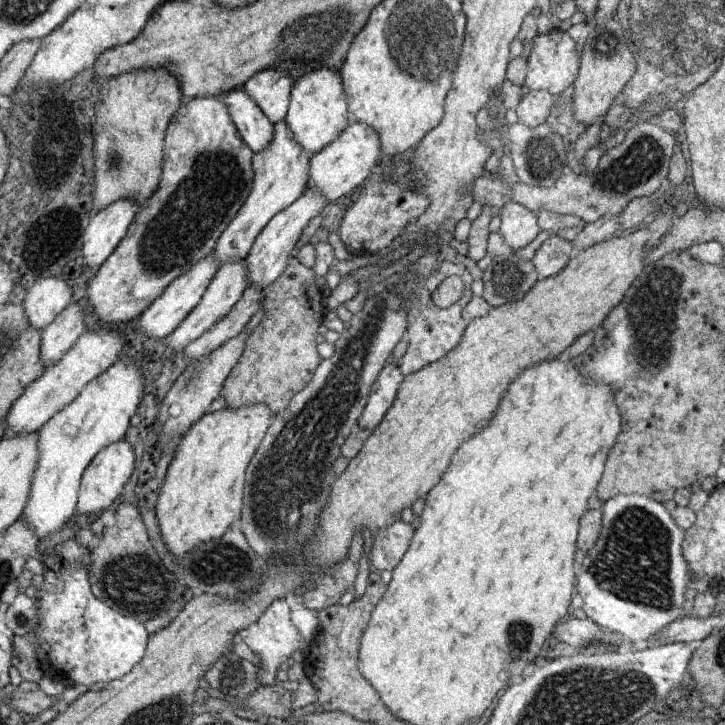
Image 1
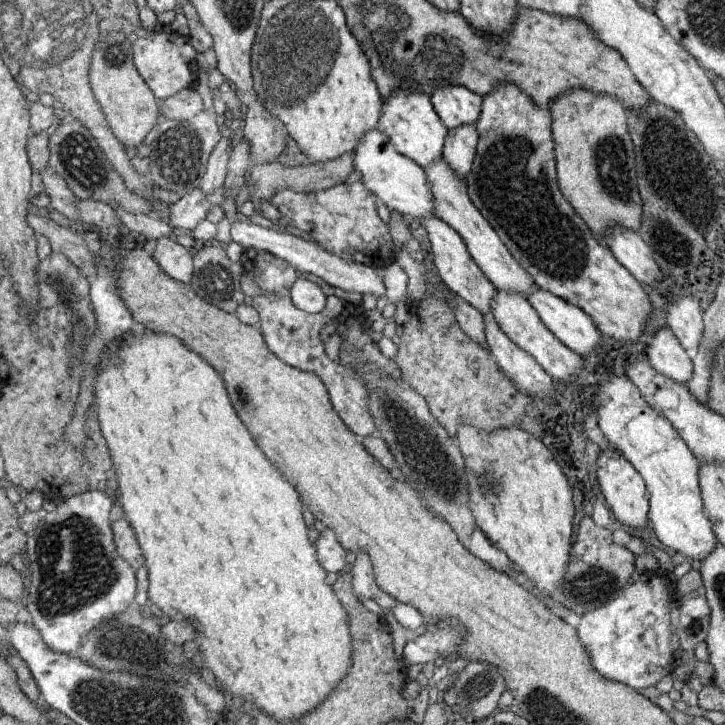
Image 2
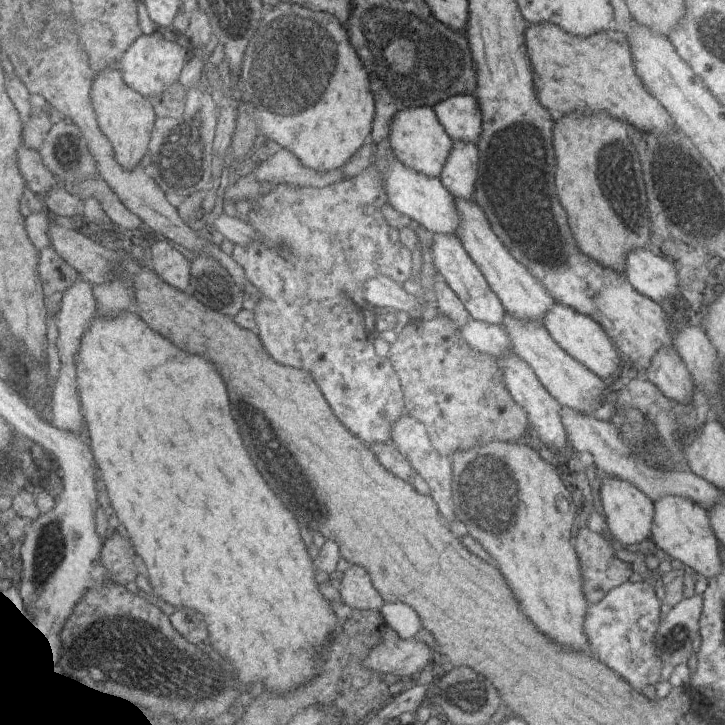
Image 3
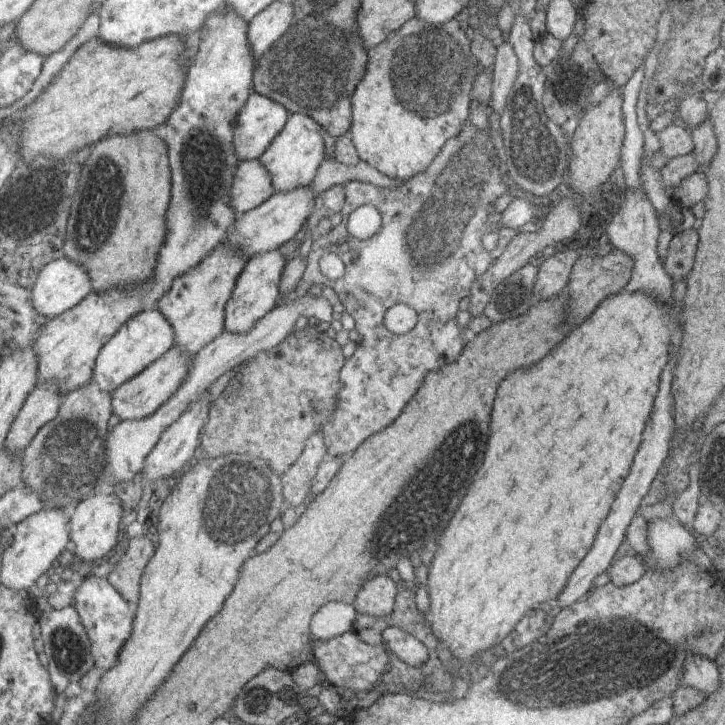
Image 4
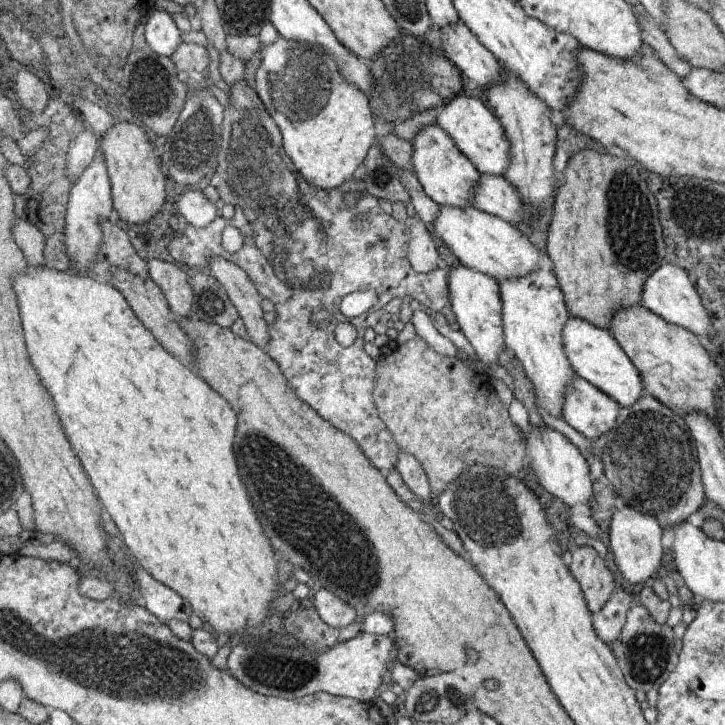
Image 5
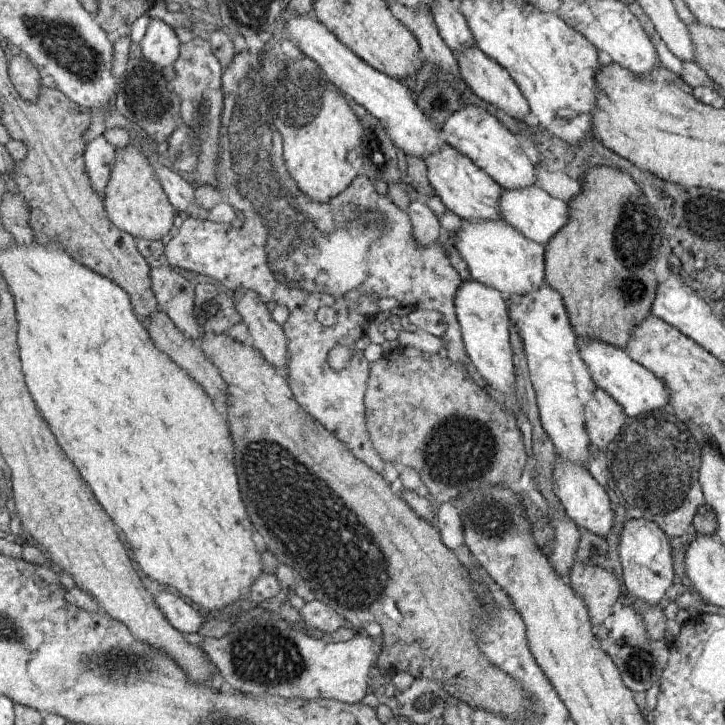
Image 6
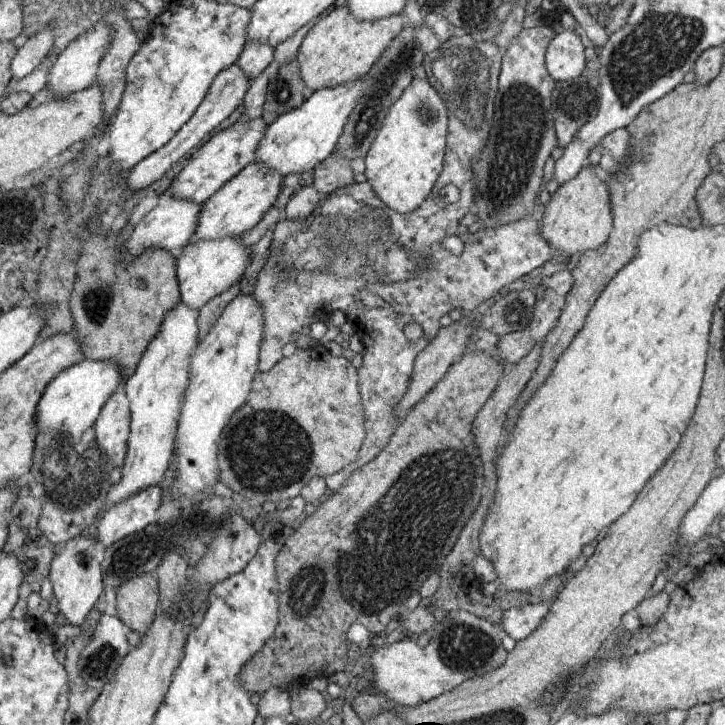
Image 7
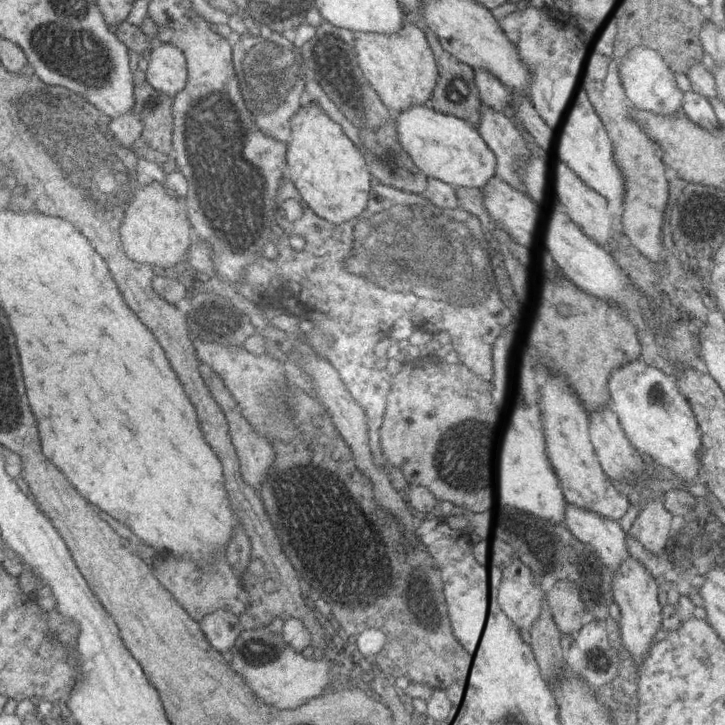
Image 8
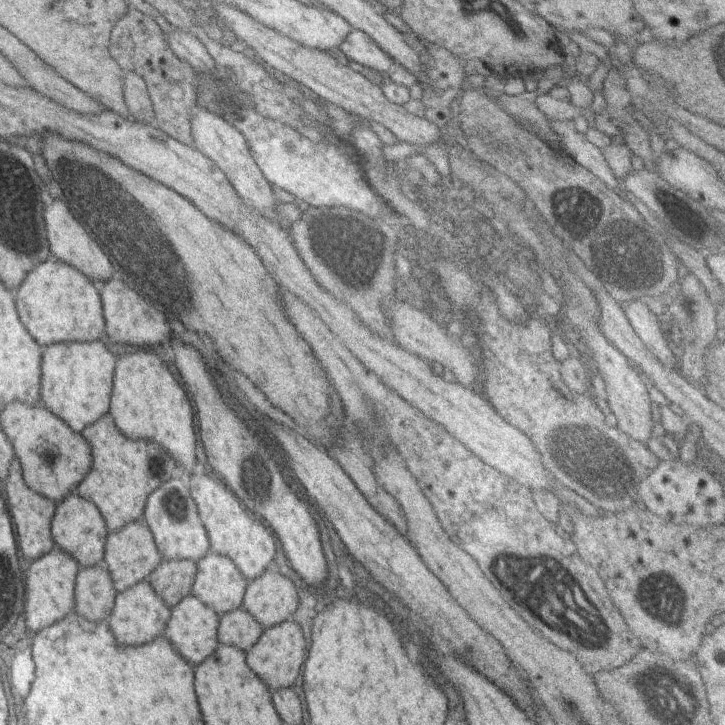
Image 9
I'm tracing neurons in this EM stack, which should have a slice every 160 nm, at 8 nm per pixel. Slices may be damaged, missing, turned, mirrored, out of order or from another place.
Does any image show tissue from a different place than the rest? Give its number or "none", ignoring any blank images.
9

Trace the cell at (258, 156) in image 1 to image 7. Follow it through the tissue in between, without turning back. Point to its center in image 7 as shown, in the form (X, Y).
(155, 392)

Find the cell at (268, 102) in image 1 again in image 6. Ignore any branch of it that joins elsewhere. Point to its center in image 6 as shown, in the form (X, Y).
(473, 131)

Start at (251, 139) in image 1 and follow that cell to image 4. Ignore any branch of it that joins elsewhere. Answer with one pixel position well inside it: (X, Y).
(252, 185)

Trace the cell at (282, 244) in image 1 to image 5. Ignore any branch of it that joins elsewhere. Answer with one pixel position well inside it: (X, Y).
(476, 298)

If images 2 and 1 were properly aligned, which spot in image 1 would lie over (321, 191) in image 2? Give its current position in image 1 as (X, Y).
(403, 191)

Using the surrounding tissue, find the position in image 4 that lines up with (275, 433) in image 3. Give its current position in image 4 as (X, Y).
(449, 433)

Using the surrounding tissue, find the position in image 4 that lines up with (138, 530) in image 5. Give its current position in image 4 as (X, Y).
(586, 530)

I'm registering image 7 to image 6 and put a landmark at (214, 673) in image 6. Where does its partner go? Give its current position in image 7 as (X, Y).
(510, 673)

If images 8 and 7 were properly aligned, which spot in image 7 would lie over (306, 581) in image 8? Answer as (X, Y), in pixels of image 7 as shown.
(427, 579)

